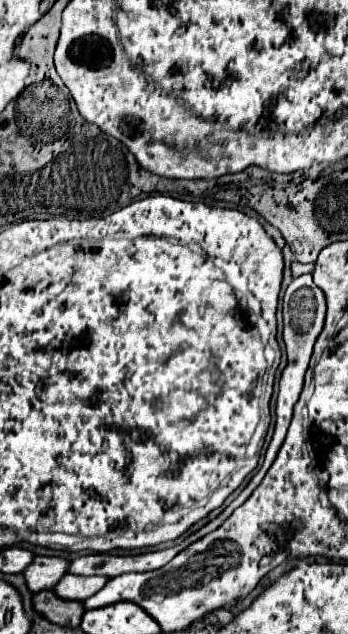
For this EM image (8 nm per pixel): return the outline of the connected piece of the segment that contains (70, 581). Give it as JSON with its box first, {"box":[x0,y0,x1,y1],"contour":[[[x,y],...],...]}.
{"box":[54,575,110,601],"contour":[[[64,575],[64,579],[60,579],[60,583],[54,587],[56,593],[60,593],[62,599],[72,599],[72,601],[84,601],[92,595],[96,595],[110,579],[102,577],[102,575]]]}

